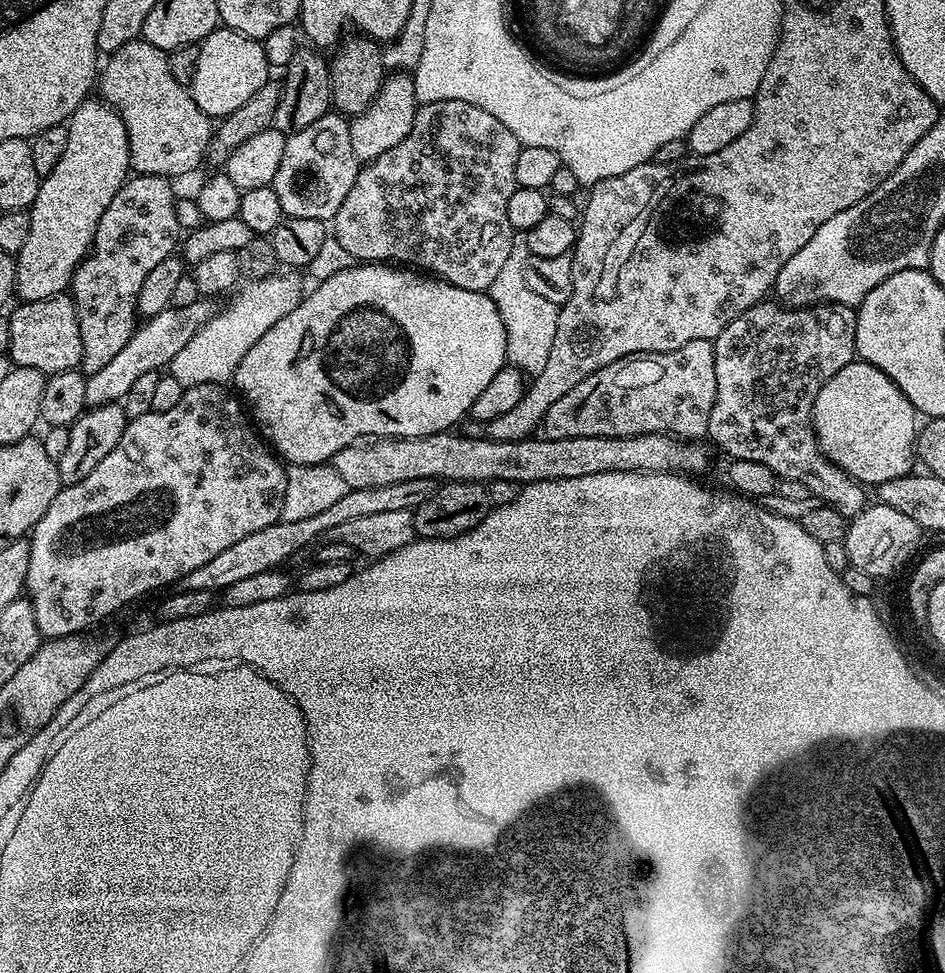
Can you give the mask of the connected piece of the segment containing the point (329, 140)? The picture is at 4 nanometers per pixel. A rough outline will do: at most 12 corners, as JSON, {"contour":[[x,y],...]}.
{"contour":[[343,115],[285,139],[285,216],[328,222],[361,170]]}

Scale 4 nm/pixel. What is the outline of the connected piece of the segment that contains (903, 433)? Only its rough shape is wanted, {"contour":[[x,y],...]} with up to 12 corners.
{"contour":[[856,358],[814,398],[820,449],[857,484],[914,466],[915,406]]}

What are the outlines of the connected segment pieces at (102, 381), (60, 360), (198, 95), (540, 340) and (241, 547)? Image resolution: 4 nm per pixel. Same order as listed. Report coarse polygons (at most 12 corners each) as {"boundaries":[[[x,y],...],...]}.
{"boundaries":[[[201,298],[147,317],[87,373],[88,408],[123,401],[216,315]],[[71,295],[20,302],[7,355],[45,374],[80,368]],[[218,26],[190,91],[213,118],[269,83],[264,45]],[[524,235],[487,293],[506,326],[507,363],[544,369],[560,309],[530,290]],[[410,478],[349,488],[310,518],[226,546],[182,584],[220,594],[279,569],[326,530],[382,510],[412,512],[434,490]]]}

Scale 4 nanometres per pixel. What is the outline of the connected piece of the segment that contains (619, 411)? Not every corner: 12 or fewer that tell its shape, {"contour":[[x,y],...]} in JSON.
{"contour":[[713,341],[629,356],[558,398],[558,438],[704,438]]}

